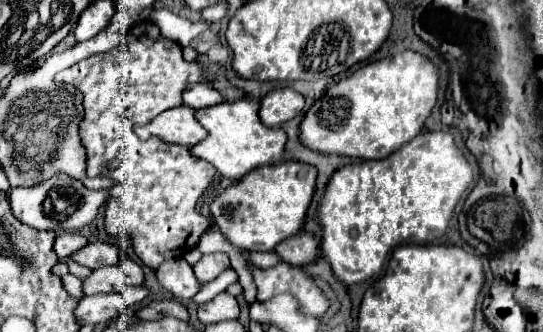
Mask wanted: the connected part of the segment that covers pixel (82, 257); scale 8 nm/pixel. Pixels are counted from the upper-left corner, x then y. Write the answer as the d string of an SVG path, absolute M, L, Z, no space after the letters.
M88 243L84 249L76 251L76 255L72 255L72 259L78 265L84 265L88 269L100 269L104 265L116 265L120 259L120 249L116 245L110 243Z

